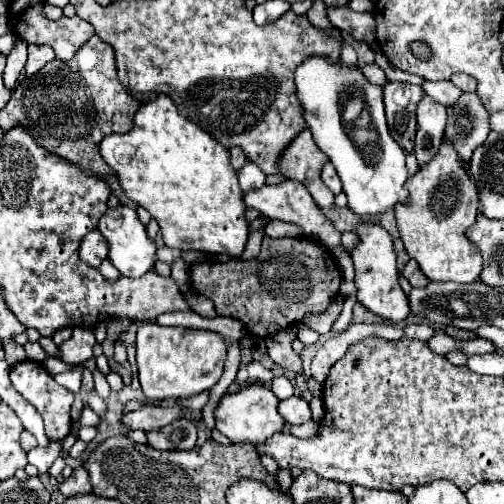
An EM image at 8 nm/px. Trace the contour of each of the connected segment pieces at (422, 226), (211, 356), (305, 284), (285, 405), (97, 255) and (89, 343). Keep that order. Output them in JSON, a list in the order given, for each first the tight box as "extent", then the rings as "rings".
[{"extent":[396,141,483,281],"rings":[[[442,141],[436,157],[428,165],[422,165],[416,175],[408,177],[406,189],[410,193],[410,205],[396,205],[400,239],[404,241],[406,253],[420,263],[420,269],[430,281],[477,281],[483,269],[482,255],[468,241],[466,231],[476,223],[478,189],[470,181],[452,141]]]},{"extent":[136,323,226,403],"rings":[[[142,323],[136,339],[136,361],[140,385],[146,399],[160,403],[166,399],[186,399],[208,391],[216,385],[224,371],[226,343],[216,331],[162,327],[158,323]]]},{"extent":[190,235,342,339],"rings":[[[264,235],[260,255],[250,261],[194,263],[190,271],[194,291],[212,299],[218,315],[246,323],[246,329],[260,339],[300,323],[308,313],[324,313],[342,283],[340,269],[328,249],[298,237],[272,239]]]},{"extent":[280,395,312,425],"rings":[[[294,395],[290,399],[280,401],[280,413],[284,415],[284,419],[290,425],[300,425],[304,421],[310,421],[310,417],[312,417],[310,407],[308,407],[308,401],[302,399],[300,395]]]},{"extent":[80,229,108,267],"rings":[[[98,229],[90,231],[80,243],[80,259],[92,267],[98,267],[108,257],[108,241],[100,237]]]},{"extent":[58,327,96,365],"rings":[[[74,327],[72,337],[58,347],[58,359],[68,365],[80,365],[94,357],[92,353],[94,343],[96,337],[90,327]]]}]

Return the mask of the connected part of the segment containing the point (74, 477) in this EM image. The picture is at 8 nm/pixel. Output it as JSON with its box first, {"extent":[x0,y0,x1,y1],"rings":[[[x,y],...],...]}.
{"extent":[60,467,92,497],"rings":[[[84,467],[74,469],[74,473],[60,483],[60,493],[66,497],[78,495],[78,493],[92,493],[92,483],[90,483],[90,475]]]}

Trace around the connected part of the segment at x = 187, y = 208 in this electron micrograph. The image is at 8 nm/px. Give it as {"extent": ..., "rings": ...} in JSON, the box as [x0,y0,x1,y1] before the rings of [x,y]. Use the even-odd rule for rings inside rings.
{"extent":[100,95,248,257],"rings":[[[168,95],[144,103],[134,117],[132,131],[104,137],[100,153],[118,173],[126,197],[144,207],[152,219],[158,221],[166,247],[176,247],[182,251],[196,249],[212,255],[226,253],[230,257],[240,257],[244,253],[248,239],[248,221],[244,215],[246,205],[244,191],[238,185],[238,175],[230,165],[230,151],[198,125],[184,119]]]}

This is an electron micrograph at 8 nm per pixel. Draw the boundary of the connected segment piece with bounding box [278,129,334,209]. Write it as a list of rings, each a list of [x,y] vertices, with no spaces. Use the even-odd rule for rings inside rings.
[[[304,129],[284,151],[278,165],[284,171],[282,175],[286,179],[296,179],[308,185],[308,191],[312,193],[316,205],[328,209],[334,205],[334,193],[324,185],[320,177],[320,169],[326,161],[328,157],[324,157],[324,153],[320,153],[316,143],[312,141],[310,129]]]

